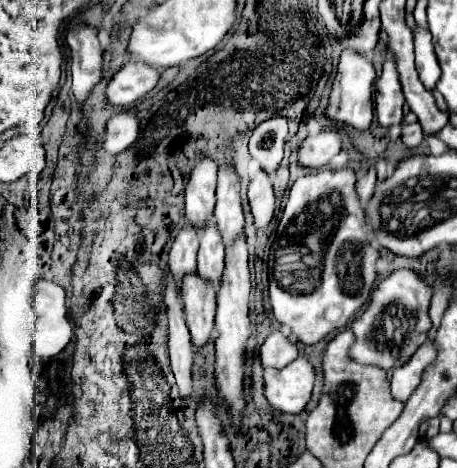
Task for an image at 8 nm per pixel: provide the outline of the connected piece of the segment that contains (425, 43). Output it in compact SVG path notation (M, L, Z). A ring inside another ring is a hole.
M414 28L414 44L416 44L416 70L426 88L434 90L440 80L440 66L436 60L436 52L432 48L432 38L426 28Z

